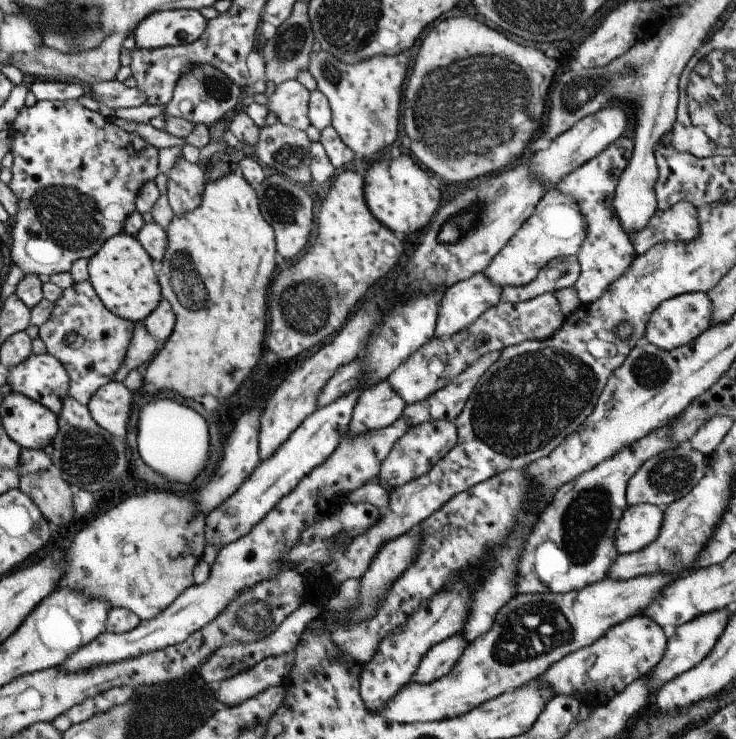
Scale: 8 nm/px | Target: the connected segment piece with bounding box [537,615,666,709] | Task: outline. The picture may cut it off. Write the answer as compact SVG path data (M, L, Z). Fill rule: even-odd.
M634 615L611 626L593 644L567 654L551 664L537 682L549 686L554 695L571 696L580 706L595 709L603 706L637 678L643 678L656 665L665 651L666 638L661 627L647 616Z

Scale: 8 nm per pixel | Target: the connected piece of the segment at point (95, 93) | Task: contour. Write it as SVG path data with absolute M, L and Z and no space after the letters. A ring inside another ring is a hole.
M106 81L91 84L90 97L111 110L147 105L145 94L137 88L127 88L121 82Z

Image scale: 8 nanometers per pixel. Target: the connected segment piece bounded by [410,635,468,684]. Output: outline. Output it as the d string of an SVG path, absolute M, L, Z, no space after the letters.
M459 635L451 636L435 644L429 648L428 652L425 652L410 681L415 684L429 684L439 680L453 668L453 664L457 662L465 646L468 646L467 642L463 640L463 636Z

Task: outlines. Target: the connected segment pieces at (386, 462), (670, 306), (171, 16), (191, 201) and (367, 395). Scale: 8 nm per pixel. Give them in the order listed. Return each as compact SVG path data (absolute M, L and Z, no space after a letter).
M429 420L411 426L399 440L393 442L389 454L381 462L379 475L376 477L381 484L388 484L389 488L399 488L407 484L409 480L415 480L417 476L425 474L441 456L445 456L457 442L457 430L453 422L447 420Z
M705 292L684 293L661 302L649 316L645 326L643 341L653 344L659 350L673 350L693 342L699 334L709 328L711 322L711 300Z
M167 10L153 12L141 20L132 32L135 48L173 47L191 44L203 34L207 20L198 10Z
M177 158L165 173L167 178L166 198L175 216L183 216L195 210L201 202L203 184L207 181L207 172L203 166L190 164L183 158Z
M386 381L373 384L371 388L365 388L357 398L347 434L359 436L365 432L377 432L381 428L390 426L401 416L405 406L401 396L393 392Z

